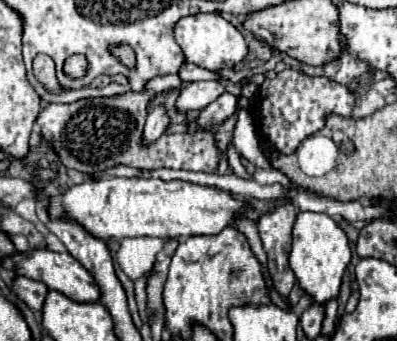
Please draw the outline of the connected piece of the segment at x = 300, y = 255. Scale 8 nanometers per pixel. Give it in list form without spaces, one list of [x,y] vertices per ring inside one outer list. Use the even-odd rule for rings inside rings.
[[[298,212],[292,230],[290,266],[298,278],[298,284],[318,302],[326,304],[338,296],[342,274],[350,264],[350,246],[344,228],[324,212]]]

